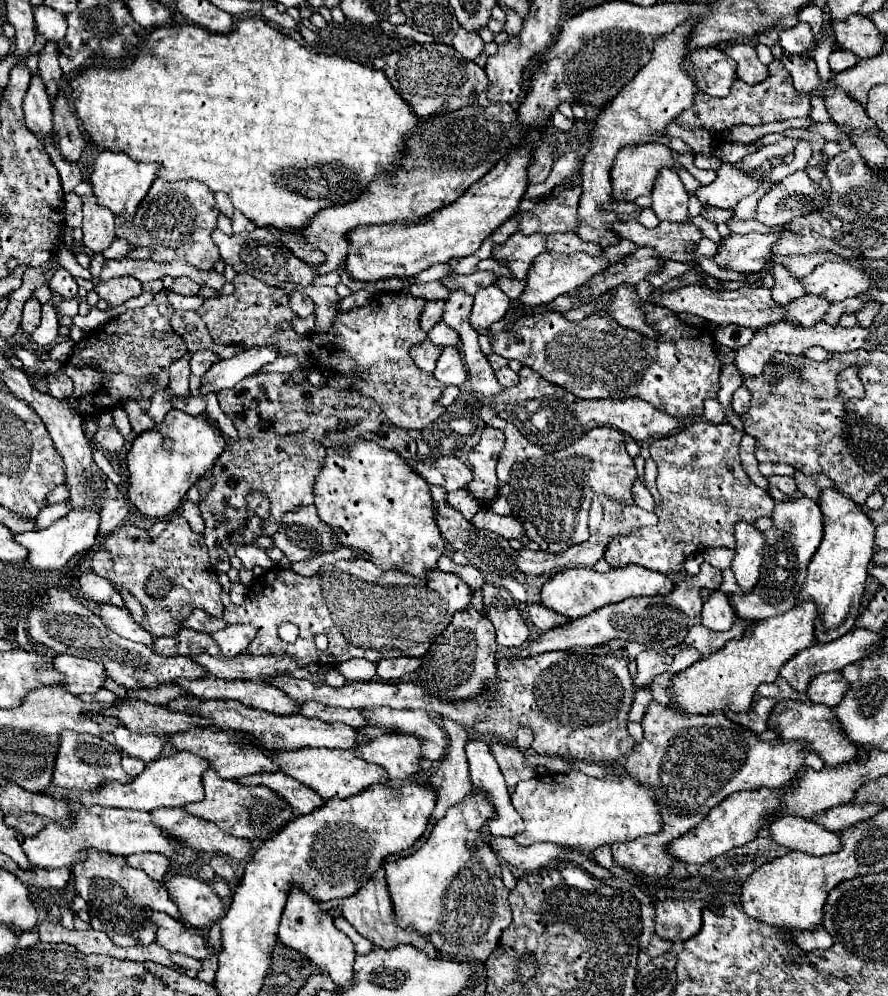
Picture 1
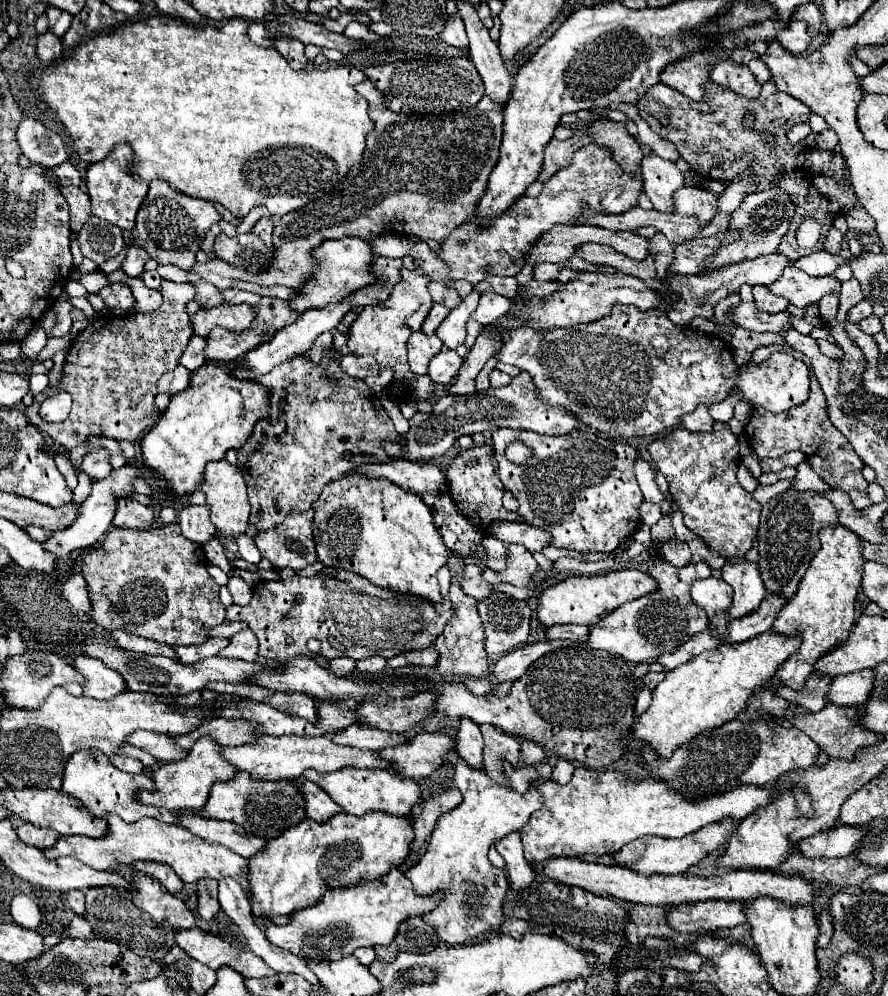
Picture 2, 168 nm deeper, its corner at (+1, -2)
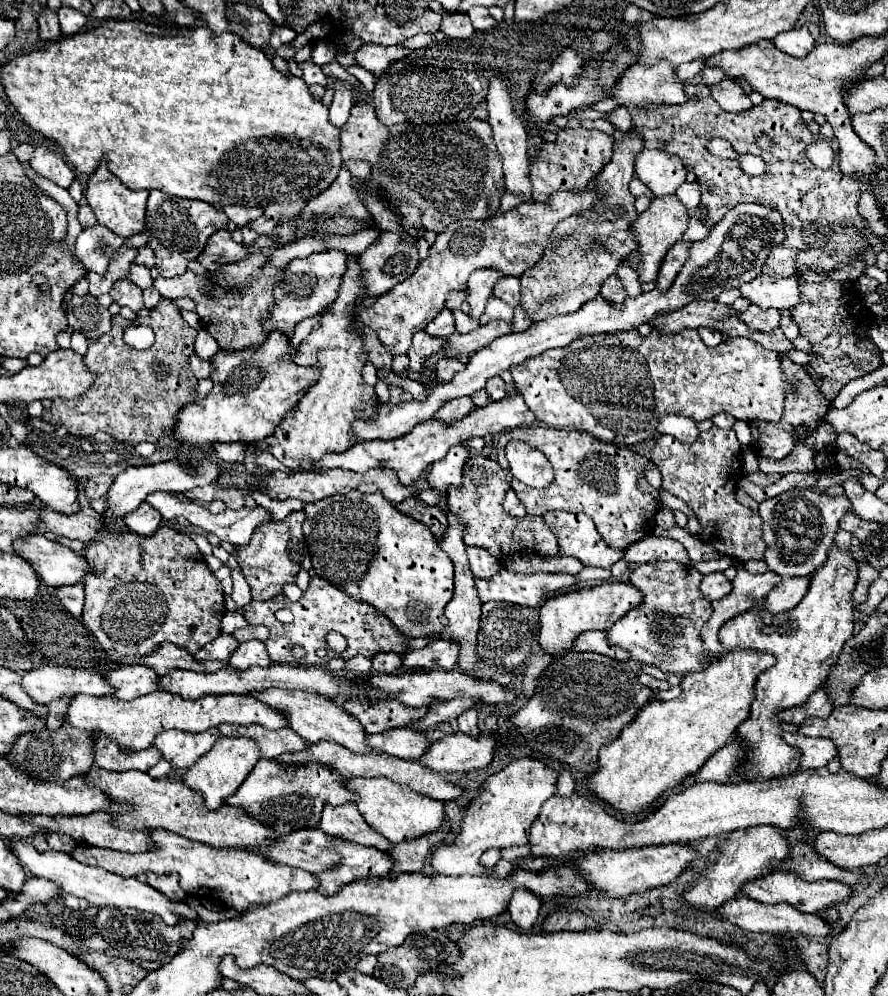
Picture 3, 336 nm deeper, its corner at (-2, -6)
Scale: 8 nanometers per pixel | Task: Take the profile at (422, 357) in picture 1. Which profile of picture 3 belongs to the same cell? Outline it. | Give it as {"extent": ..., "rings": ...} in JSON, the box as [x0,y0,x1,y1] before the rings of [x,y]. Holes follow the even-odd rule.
{"extent":[407,332,445,372],"rings":[[[417,332],[413,336],[413,344],[407,352],[409,356],[409,368],[415,370],[415,372],[421,372],[423,370],[423,362],[433,356],[435,352],[439,352],[443,348],[445,340],[443,338],[433,338],[429,336],[427,332]]]}

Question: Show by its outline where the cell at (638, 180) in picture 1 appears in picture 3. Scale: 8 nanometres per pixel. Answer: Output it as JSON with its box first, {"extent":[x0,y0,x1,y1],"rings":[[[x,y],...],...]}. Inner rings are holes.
{"extent":[359,184,599,356],"rings":[[[589,184],[585,190],[577,192],[559,190],[551,194],[547,202],[521,204],[487,220],[453,222],[453,226],[447,226],[447,230],[437,236],[435,244],[429,250],[429,256],[419,262],[415,274],[379,296],[373,306],[363,308],[359,312],[359,318],[363,324],[377,332],[381,344],[393,356],[407,354],[413,334],[425,330],[425,326],[443,310],[445,296],[453,290],[467,290],[469,274],[479,268],[493,268],[503,276],[523,276],[523,272],[533,268],[539,258],[543,258],[547,242],[551,242],[551,234],[561,220],[585,210],[595,210],[599,202],[599,190]]]}

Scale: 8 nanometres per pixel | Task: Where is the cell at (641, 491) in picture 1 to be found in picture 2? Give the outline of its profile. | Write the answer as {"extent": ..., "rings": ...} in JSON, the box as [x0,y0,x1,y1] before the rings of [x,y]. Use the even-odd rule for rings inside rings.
{"extent":[640,502,662,522],"rings":[[[642,502],[640,506],[640,518],[642,522],[658,522],[662,518],[662,508],[658,504],[652,504],[652,502]]]}

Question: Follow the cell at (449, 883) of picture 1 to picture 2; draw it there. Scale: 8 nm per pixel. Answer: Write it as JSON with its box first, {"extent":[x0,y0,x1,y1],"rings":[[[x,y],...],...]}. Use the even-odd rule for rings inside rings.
{"extent":[406,752,542,946],"rings":[[[450,752],[446,760],[454,764],[454,784],[462,792],[464,800],[438,820],[424,856],[406,872],[406,878],[414,884],[414,890],[420,896],[444,890],[446,898],[440,902],[440,906],[422,918],[436,930],[442,942],[458,946],[474,944],[488,932],[496,932],[504,922],[502,902],[510,886],[506,872],[492,866],[488,860],[488,848],[496,840],[508,836],[512,830],[520,830],[532,812],[542,806],[542,798],[532,784],[524,794],[516,792],[514,788],[500,786],[482,774],[482,770],[468,766],[458,752]]]}

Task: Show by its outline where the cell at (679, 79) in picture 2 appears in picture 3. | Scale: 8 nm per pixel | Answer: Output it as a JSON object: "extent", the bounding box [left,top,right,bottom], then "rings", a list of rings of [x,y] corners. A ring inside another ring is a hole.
{"extent":[613,60,685,104],"rings":[[[657,60],[657,64],[635,64],[627,68],[627,74],[619,80],[613,100],[617,104],[685,104],[685,82],[677,78],[675,66],[669,60]]]}

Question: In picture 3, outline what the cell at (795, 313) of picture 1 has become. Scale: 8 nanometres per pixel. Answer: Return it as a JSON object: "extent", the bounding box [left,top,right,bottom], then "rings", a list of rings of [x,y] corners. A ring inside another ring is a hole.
{"extent":[653,300,741,332],"rings":[[[695,300],[687,306],[683,306],[681,310],[675,310],[671,314],[667,314],[667,318],[655,318],[653,324],[659,332],[683,332],[687,328],[715,328],[725,316],[739,316],[741,312],[735,310],[733,306],[721,304],[717,300]]]}

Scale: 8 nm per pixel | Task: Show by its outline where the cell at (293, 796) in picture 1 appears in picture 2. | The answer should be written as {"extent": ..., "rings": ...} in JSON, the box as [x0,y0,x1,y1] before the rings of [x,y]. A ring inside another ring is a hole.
{"extent":[296,778,344,822],"rings":[[[304,778],[296,780],[296,784],[304,794],[308,818],[312,818],[316,822],[326,822],[326,818],[332,818],[334,814],[344,812],[320,786],[316,786],[316,784],[312,784],[312,782],[304,780]]]}

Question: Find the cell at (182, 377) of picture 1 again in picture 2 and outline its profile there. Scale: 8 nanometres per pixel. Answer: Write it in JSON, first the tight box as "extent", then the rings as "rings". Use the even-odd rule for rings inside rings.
{"extent":[180,334,206,372],"rings":[[[194,334],[194,336],[190,338],[190,344],[188,344],[184,356],[180,358],[180,364],[194,372],[196,368],[200,368],[200,366],[206,362],[206,358],[204,358],[204,348],[206,348],[206,338]]]}

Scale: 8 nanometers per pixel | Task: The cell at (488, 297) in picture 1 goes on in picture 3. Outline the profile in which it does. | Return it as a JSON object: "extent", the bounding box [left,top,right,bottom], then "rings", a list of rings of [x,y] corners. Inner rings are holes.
{"extent":[479,296,513,326],"rings":[[[491,296],[489,302],[487,302],[487,306],[485,306],[483,316],[479,318],[479,322],[481,322],[481,326],[485,326],[489,320],[497,320],[497,318],[511,322],[513,320],[513,308],[507,306],[507,302],[503,302],[501,298]]]}

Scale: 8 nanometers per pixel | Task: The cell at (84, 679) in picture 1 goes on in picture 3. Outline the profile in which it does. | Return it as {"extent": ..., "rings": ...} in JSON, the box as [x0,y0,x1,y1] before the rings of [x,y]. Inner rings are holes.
{"extent":[105,664,157,700],"rings":[[[123,664],[117,670],[105,674],[105,680],[113,688],[113,698],[117,700],[133,700],[143,694],[157,690],[157,674],[141,664]]]}

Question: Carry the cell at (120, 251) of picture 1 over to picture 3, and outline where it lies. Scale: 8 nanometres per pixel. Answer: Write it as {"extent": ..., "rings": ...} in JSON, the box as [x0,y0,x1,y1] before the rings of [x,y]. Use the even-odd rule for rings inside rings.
{"extent":[133,246,155,268],"rings":[[[143,246],[137,250],[137,256],[133,260],[135,264],[143,264],[147,268],[153,268],[155,266],[155,260],[153,260],[153,254],[151,254],[151,248],[149,246]]]}

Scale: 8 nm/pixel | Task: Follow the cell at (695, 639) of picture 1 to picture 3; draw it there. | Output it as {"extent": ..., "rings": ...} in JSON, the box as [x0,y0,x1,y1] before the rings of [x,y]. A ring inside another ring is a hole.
{"extent":[765,576,811,616],"rings":[[[807,576],[807,578],[787,578],[787,580],[781,580],[779,586],[775,586],[767,594],[767,598],[765,598],[765,610],[769,614],[777,616],[777,614],[787,612],[793,606],[797,606],[801,602],[801,598],[805,596],[805,592],[807,592],[809,580],[811,580],[811,576]]]}

